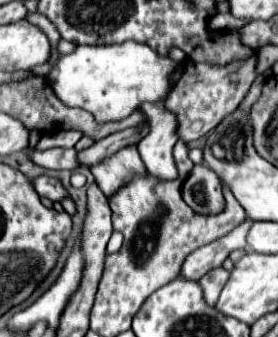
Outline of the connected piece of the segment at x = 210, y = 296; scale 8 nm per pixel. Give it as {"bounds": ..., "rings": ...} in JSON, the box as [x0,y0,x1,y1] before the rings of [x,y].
{"bounds":[199,267,229,307],"rings":[[[219,267],[219,269],[211,269],[207,275],[203,275],[203,277],[199,279],[199,285],[201,285],[201,289],[203,289],[205,303],[207,303],[209,307],[215,307],[217,297],[219,297],[219,291],[223,289],[223,283],[227,281],[227,275],[229,275],[229,271],[225,271],[223,267]]]}

